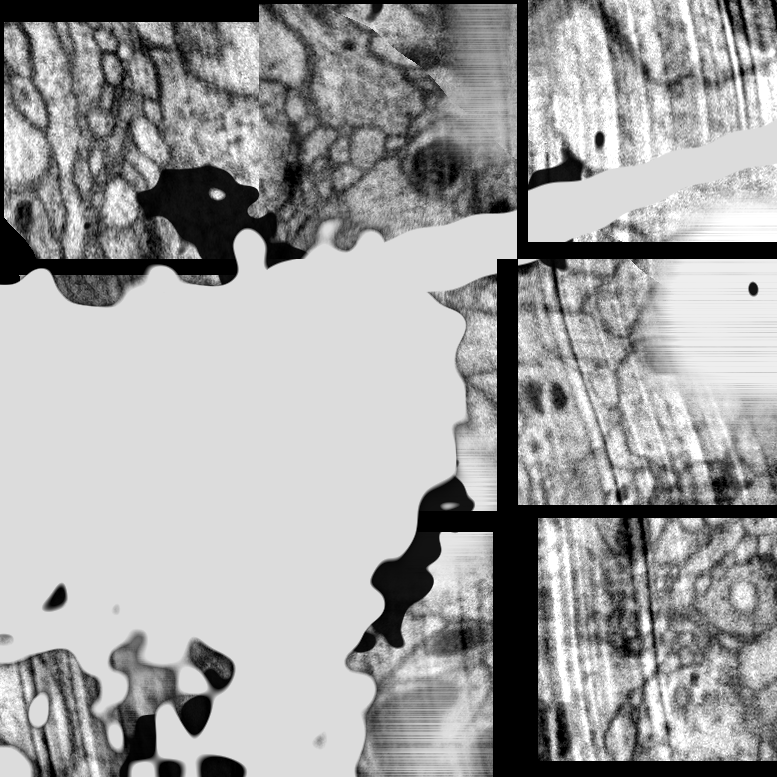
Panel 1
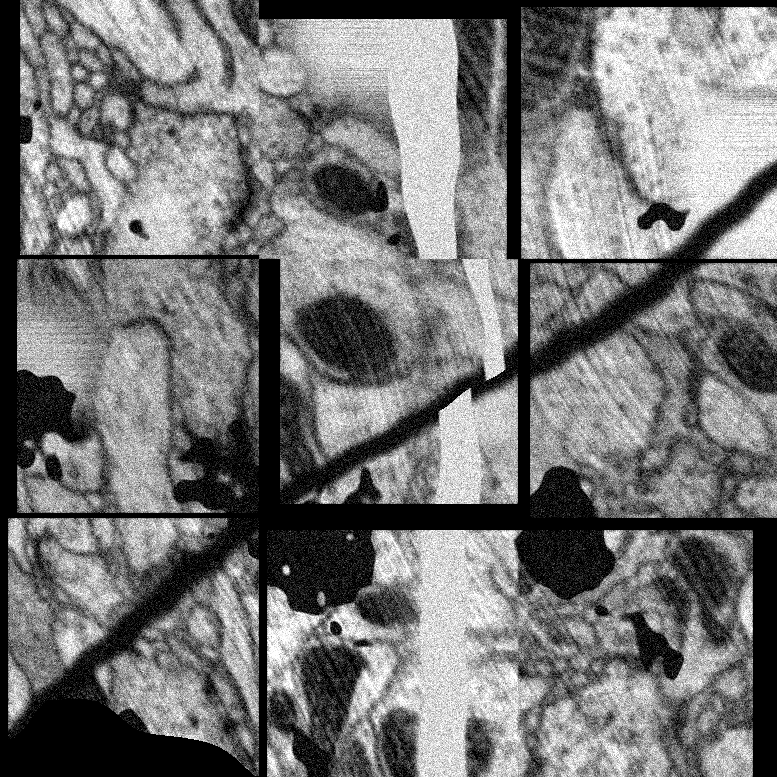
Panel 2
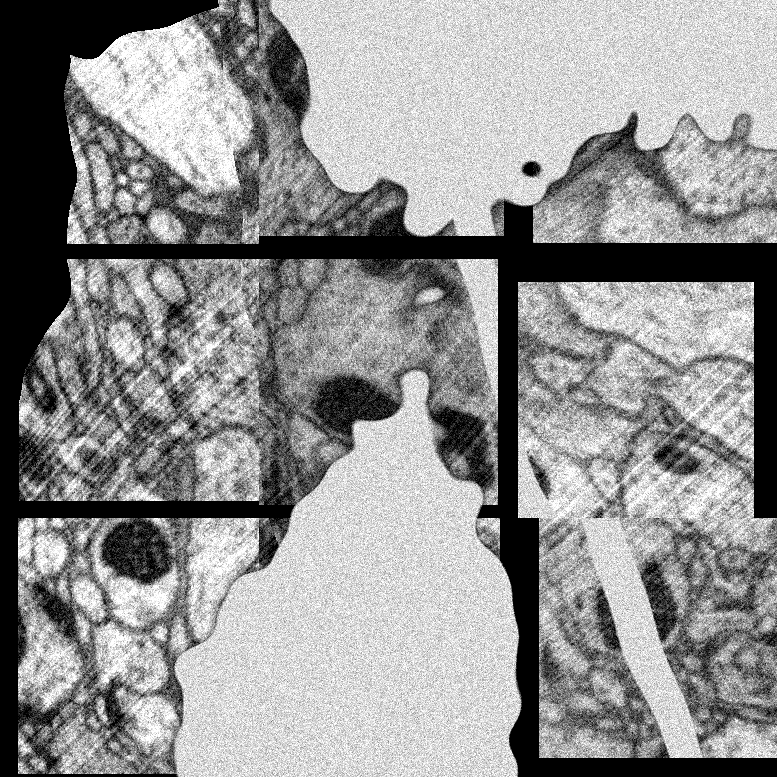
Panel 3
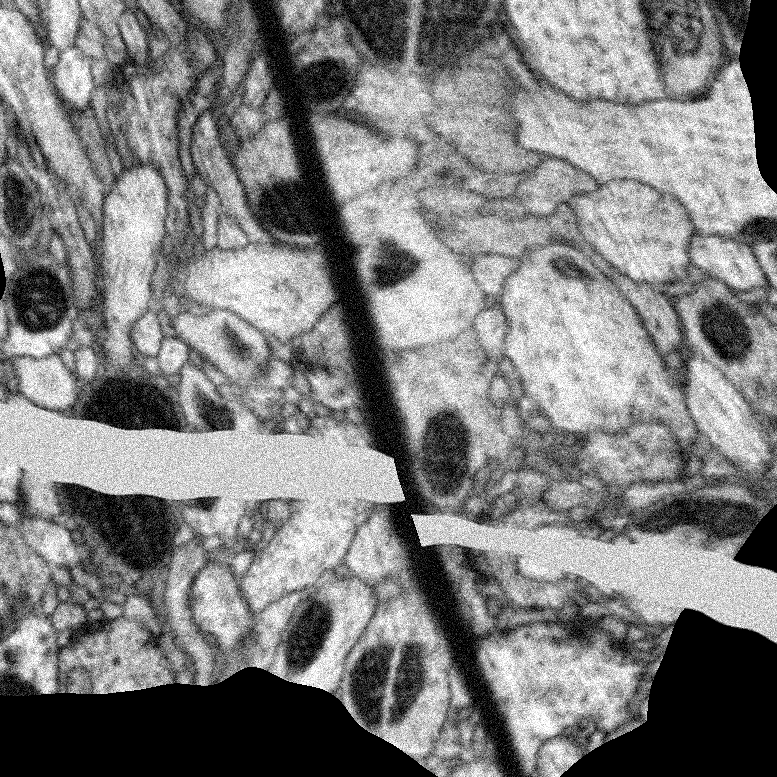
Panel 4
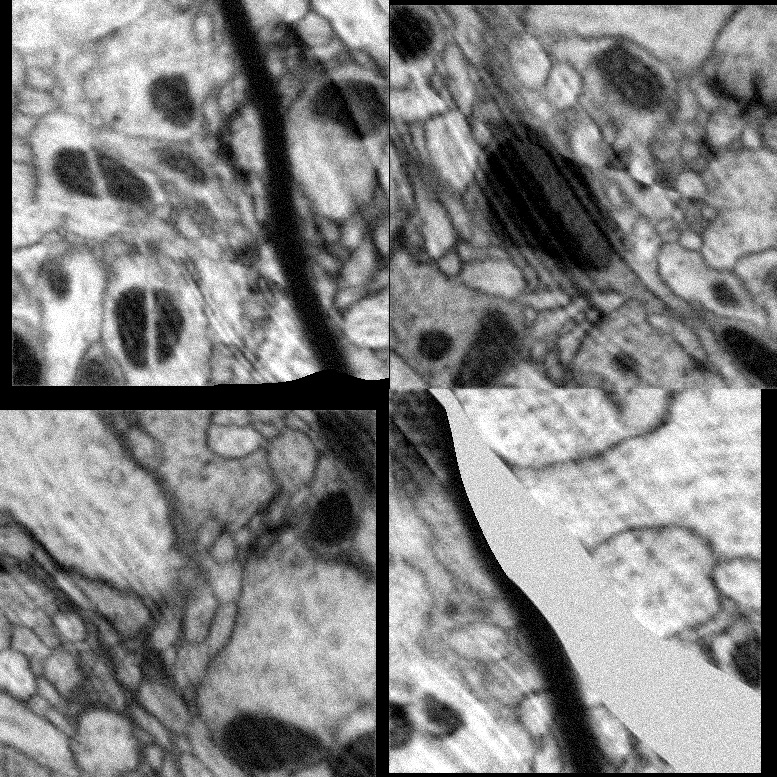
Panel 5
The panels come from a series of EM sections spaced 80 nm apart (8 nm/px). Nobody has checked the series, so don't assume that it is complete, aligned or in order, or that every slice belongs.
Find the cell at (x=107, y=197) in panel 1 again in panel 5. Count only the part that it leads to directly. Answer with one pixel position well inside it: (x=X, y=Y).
(x=10, y=670)

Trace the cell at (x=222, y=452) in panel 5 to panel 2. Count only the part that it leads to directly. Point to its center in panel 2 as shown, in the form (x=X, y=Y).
(x=278, y=73)

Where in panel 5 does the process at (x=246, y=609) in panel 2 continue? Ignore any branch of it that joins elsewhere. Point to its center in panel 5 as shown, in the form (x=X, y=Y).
(x=747, y=184)

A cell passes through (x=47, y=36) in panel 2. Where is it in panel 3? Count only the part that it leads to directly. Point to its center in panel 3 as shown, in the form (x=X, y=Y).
(x=104, y=184)

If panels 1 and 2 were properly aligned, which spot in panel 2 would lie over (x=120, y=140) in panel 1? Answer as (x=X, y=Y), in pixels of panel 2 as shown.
(x=82, y=159)

